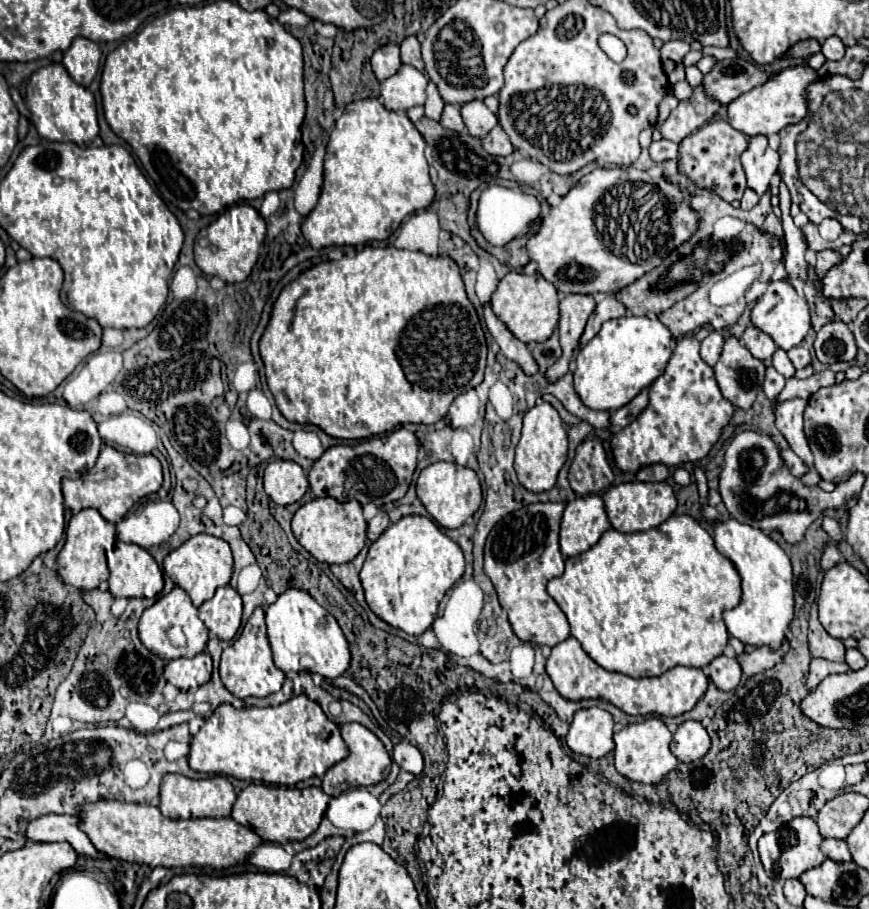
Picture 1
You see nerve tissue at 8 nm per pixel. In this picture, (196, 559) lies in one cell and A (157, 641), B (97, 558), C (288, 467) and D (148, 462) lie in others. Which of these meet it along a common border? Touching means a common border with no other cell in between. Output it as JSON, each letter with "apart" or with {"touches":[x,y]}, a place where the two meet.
{"A":{"touches":[188,595]},"B":"apart","C":"apart","D":"apart"}

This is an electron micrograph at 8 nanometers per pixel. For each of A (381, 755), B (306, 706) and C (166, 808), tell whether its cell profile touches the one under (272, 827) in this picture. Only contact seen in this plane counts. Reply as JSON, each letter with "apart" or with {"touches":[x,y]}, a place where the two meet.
{"A":{"touches":[325,792]},"B":{"touches":[274,784]},"C":{"touches":[233,805]}}

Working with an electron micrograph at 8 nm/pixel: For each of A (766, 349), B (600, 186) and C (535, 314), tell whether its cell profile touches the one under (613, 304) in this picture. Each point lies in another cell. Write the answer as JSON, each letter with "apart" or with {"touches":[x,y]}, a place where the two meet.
{"A":"apart","B":{"touches":[607,294]},"C":"apart"}

